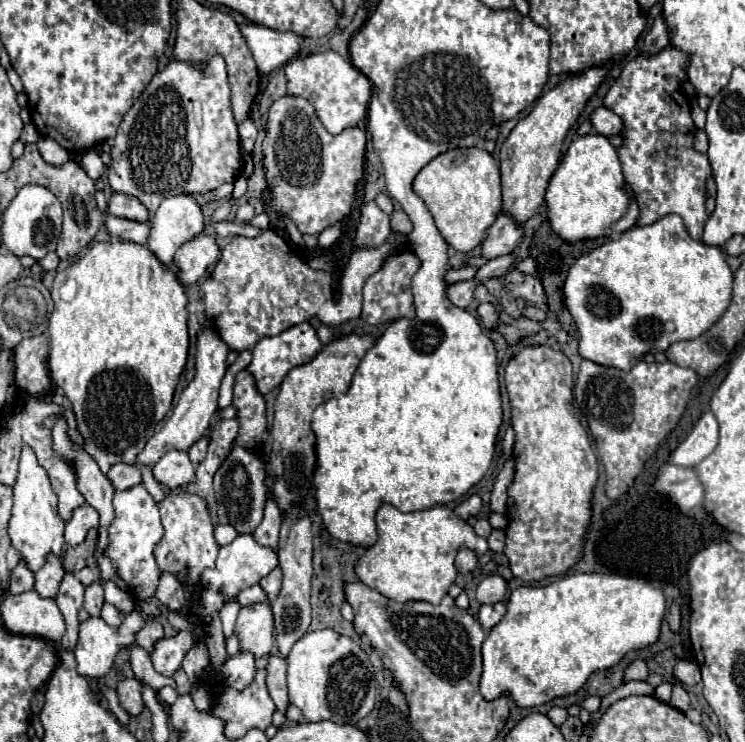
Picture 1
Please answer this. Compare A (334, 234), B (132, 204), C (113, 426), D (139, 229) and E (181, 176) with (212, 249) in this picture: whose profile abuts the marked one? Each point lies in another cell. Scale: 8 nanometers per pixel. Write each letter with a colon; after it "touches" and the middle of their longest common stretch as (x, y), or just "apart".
A: apart
B: apart
C: touches (179, 280)
D: apart
E: apart

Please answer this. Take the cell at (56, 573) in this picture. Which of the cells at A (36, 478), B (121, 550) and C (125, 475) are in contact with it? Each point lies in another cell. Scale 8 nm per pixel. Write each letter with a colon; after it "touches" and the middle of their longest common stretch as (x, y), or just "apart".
A: touches (47, 560)
B: apart
C: apart

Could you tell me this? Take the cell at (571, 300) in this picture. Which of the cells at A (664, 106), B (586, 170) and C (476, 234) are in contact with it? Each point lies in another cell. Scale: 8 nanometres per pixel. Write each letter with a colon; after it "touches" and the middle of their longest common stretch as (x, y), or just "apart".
A: touches (681, 219)
B: touches (622, 231)
C: apart

